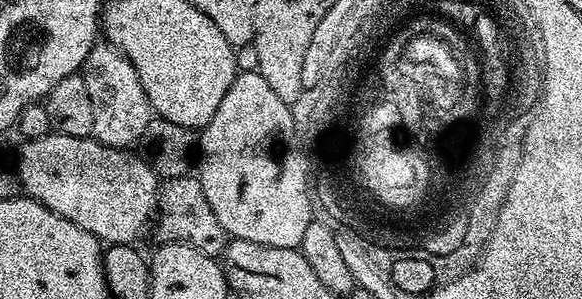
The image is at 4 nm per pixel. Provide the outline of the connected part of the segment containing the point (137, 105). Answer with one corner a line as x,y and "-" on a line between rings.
106,41
96,42
95,48
85,57
81,74
93,101
93,129
91,135
110,147
131,149
145,133
145,125
153,118
149,97
141,89
141,77
125,56

